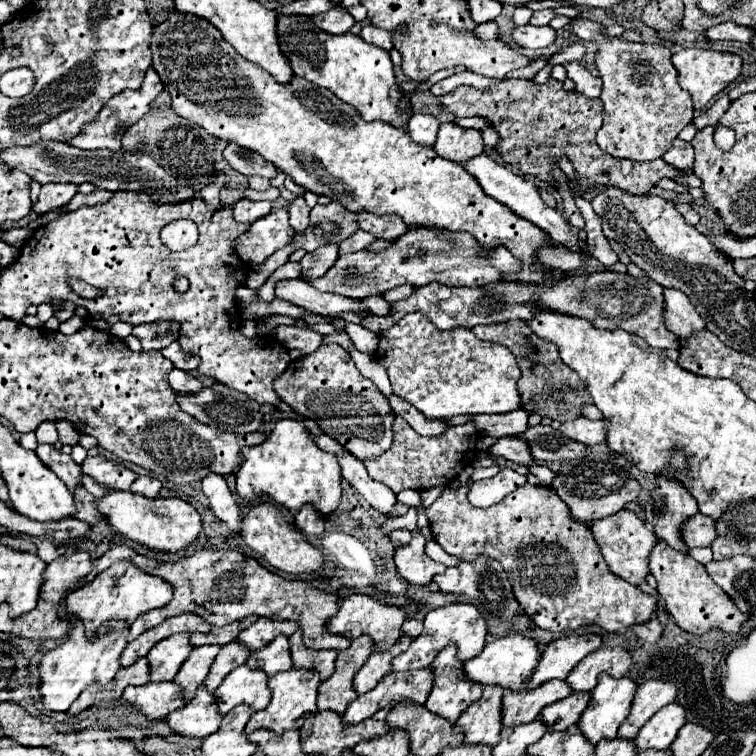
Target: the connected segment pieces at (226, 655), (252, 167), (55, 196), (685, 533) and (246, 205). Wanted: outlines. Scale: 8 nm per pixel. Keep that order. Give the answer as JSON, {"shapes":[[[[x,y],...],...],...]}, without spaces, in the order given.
{"shapes":[[[[233,640],[233,642],[225,644],[225,646],[221,648],[221,652],[217,654],[215,662],[213,662],[209,676],[205,678],[205,686],[209,688],[209,692],[213,692],[213,690],[225,680],[225,676],[227,676],[233,668],[241,666],[243,662],[247,662],[249,654],[251,654],[251,652],[249,652],[239,640]]],[[[229,144],[223,150],[223,158],[229,162],[231,168],[235,168],[237,172],[245,174],[245,176],[253,176],[259,174],[263,178],[275,178],[277,168],[269,162],[263,160],[263,156],[257,156],[255,152],[249,152],[247,148],[241,148],[237,144]]],[[[43,184],[41,186],[41,194],[39,200],[33,204],[33,212],[35,214],[45,214],[53,208],[61,208],[65,204],[69,204],[69,200],[77,194],[77,184]]],[[[697,512],[689,520],[685,520],[685,524],[681,528],[681,540],[689,548],[709,546],[713,542],[713,536],[715,536],[713,520],[709,516],[703,516],[701,512]]],[[[241,198],[235,206],[233,206],[233,216],[237,222],[253,222],[265,214],[271,212],[271,202],[263,200],[263,202],[253,202],[249,198]]]]}

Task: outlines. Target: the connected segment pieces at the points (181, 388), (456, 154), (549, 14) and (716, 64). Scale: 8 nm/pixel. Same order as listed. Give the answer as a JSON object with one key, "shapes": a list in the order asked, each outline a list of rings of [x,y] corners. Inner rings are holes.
{"shapes":[[[[173,368],[169,374],[167,374],[167,380],[171,384],[171,388],[179,394],[191,394],[191,392],[197,392],[203,388],[203,384],[189,372],[183,372],[183,370],[177,370]]],[[[453,122],[441,124],[439,136],[435,142],[435,152],[443,158],[465,162],[471,156],[477,156],[483,152],[483,138],[479,130],[473,128],[461,128]]],[[[539,10],[539,12],[533,12],[533,18],[529,20],[529,24],[533,24],[533,26],[547,26],[553,20],[553,16],[555,16],[553,10]]],[[[685,48],[671,56],[673,66],[679,72],[679,86],[693,96],[693,108],[705,108],[711,98],[715,98],[729,82],[733,82],[741,72],[741,58],[731,52],[711,52],[703,48]]]]}

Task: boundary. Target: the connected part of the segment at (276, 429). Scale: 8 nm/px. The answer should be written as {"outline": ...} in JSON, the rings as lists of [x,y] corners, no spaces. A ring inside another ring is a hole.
{"outline":[[[277,420],[267,438],[257,446],[241,450],[243,462],[237,468],[237,492],[245,500],[255,500],[259,494],[273,496],[271,500],[299,512],[303,504],[313,504],[321,514],[329,516],[341,498],[341,472],[337,458],[317,448],[311,432],[301,420]]]}

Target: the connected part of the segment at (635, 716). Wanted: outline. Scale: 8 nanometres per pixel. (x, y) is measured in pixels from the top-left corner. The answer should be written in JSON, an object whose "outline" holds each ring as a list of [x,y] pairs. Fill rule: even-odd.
{"outline":[[[647,680],[637,688],[631,714],[619,728],[619,736],[623,738],[635,738],[637,732],[643,728],[643,724],[665,704],[673,702],[677,698],[677,684],[669,680]]]}

